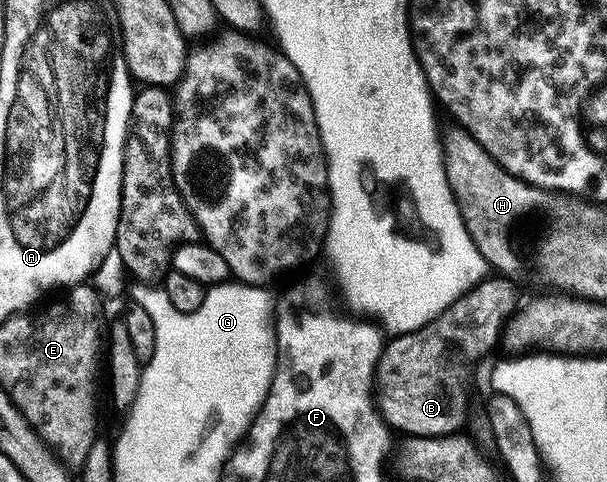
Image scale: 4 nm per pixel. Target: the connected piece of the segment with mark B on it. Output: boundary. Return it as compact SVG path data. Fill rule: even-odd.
M503 278L492 279L496 280L482 280L465 296L453 300L450 307L437 311L426 327L393 335L385 343L380 361L376 363L376 384L378 407L389 428L397 433L405 432L403 435L408 438L450 436L463 429L460 427L468 416L468 399L472 396L472 375L476 372L476 363L486 359L495 350L500 331L506 328L504 315L517 307L516 296L512 293L513 285Z

